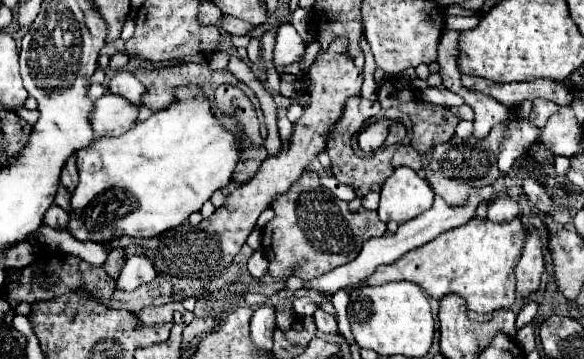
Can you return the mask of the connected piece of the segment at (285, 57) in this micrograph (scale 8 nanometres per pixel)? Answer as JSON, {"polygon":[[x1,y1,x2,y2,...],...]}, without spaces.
{"polygon":[[283,24,279,34,277,34,277,44,275,44,275,66,279,64,293,64,293,62,301,62,305,56,305,40,301,40,301,36,295,32,293,26]]}

